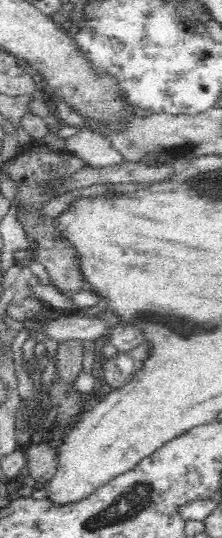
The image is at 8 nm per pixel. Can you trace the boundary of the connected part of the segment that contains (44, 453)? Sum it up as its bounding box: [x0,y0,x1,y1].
[27,440,56,484]

